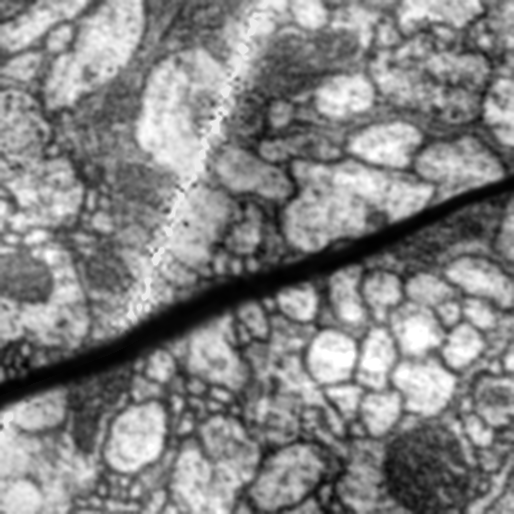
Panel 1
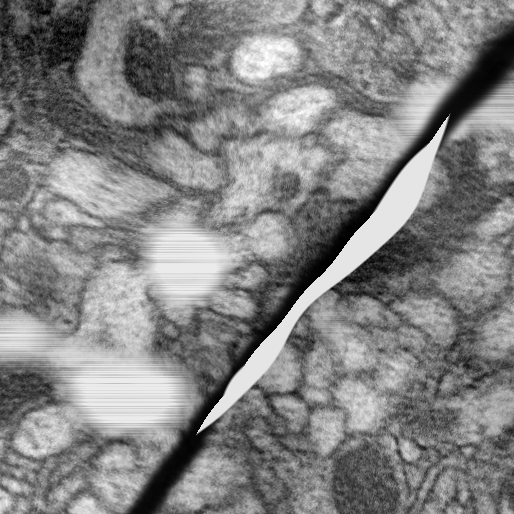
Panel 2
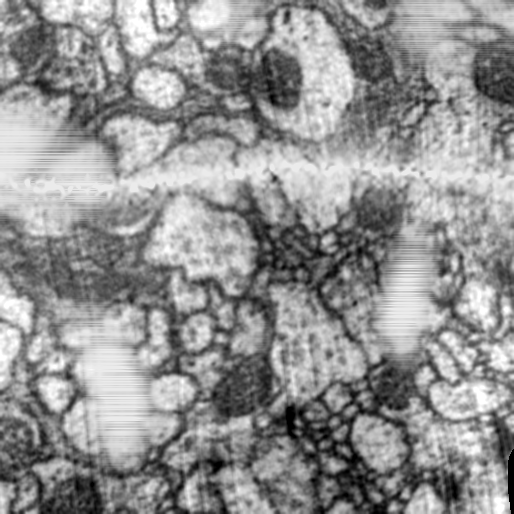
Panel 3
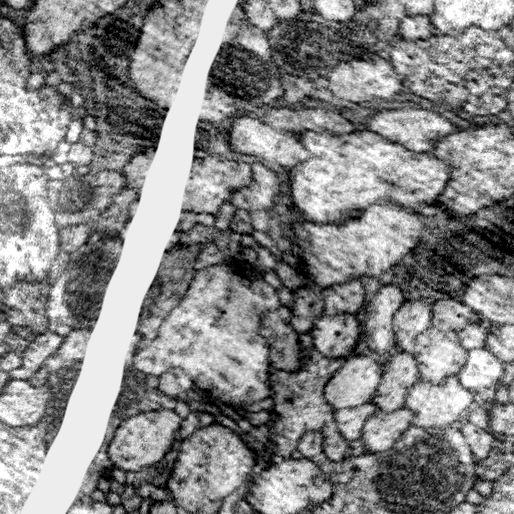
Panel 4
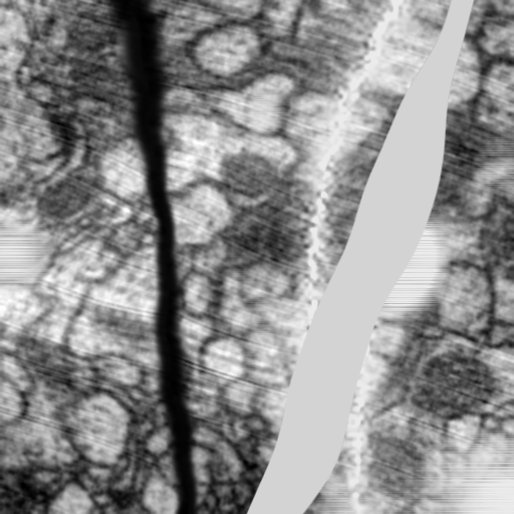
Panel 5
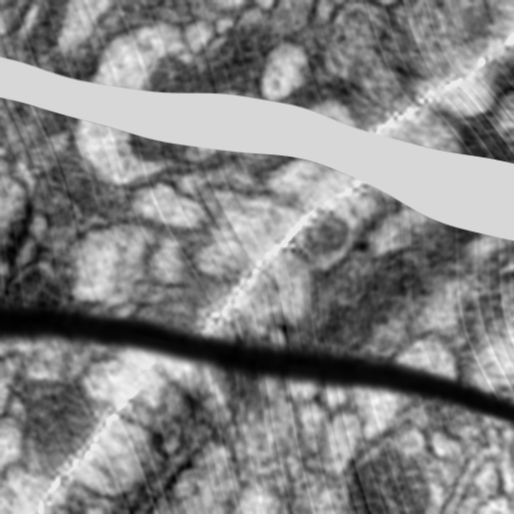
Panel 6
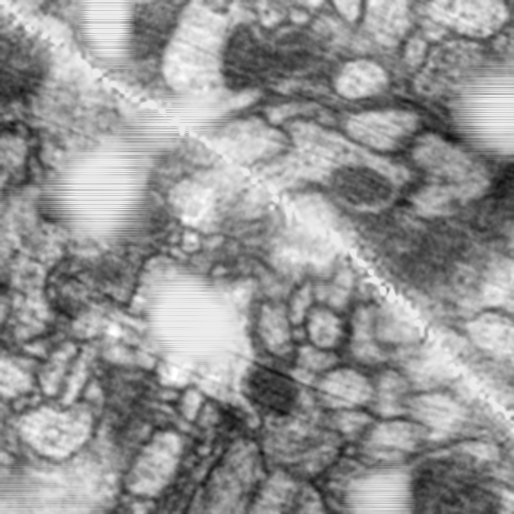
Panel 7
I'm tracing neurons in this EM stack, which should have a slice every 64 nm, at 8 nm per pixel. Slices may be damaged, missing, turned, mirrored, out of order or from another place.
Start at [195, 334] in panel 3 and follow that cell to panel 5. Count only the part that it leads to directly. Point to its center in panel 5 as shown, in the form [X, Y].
[197, 296]

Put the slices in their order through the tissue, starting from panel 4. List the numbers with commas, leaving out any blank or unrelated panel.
4, 1, 2, 6, 7, 3, 5

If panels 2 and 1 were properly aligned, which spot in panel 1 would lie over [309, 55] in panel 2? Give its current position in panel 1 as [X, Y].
[377, 90]

